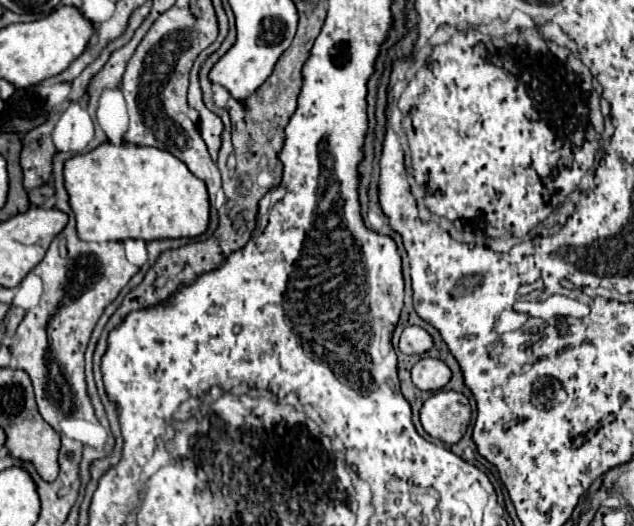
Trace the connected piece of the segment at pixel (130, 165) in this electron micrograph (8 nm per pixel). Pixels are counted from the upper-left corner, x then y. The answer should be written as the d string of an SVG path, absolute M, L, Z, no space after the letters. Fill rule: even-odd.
M105 142L105 144L99 144L95 150L87 152L85 156L73 156L73 158L65 160L63 176L65 176L65 190L69 194L69 206L71 206L73 214L75 214L77 232L79 232L81 240L87 240L87 242L117 240L117 242L121 242L125 238L141 238L141 240L149 242L149 240L157 240L157 238L183 238L183 236L193 238L193 236L199 236L199 234L203 234L207 230L207 224L209 224L209 196L207 196L205 182L199 180L197 176L193 176L189 172L189 168L167 150L159 150L159 148L153 148L153 146L135 146L135 144L113 146L111 142Z

